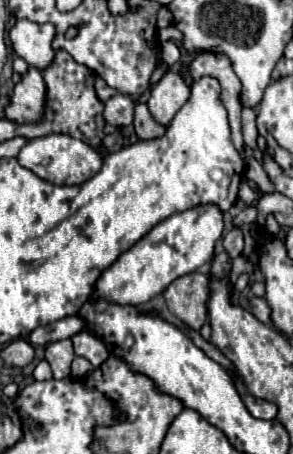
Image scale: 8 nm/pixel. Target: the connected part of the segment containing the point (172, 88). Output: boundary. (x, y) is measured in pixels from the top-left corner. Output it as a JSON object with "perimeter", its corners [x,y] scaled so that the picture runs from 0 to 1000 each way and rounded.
{"perimeter":[[[567,156],[560,170],[532,183],[532,192],[512,200],[505,240],[519,258],[567,280],[642,218],[648,218],[648,187],[635,183],[635,174]]]}

